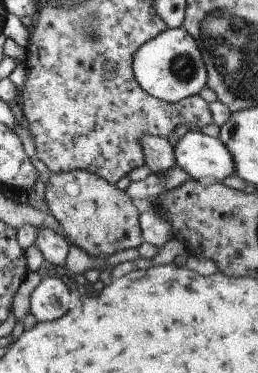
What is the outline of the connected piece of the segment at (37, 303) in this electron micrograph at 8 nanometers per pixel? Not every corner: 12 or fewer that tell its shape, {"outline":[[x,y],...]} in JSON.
{"outline":[[46,278],[29,302],[36,321],[68,312],[70,290],[60,278]]}

